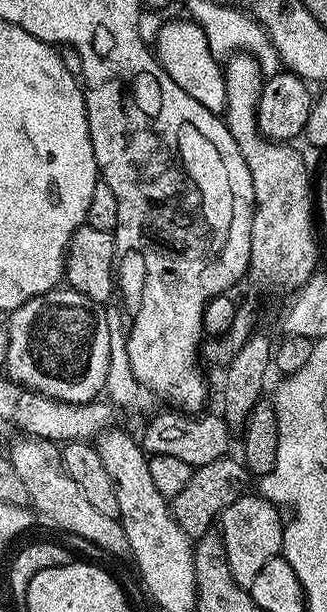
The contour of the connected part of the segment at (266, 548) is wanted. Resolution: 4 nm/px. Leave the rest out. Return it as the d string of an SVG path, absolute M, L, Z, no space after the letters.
M246 495L235 499L231 507L221 512L219 518L219 536L225 548L225 558L229 564L231 575L235 583L246 587L255 583L255 575L263 571L263 563L278 556L283 543L283 517L280 517L278 510L269 504L266 497L260 495Z

